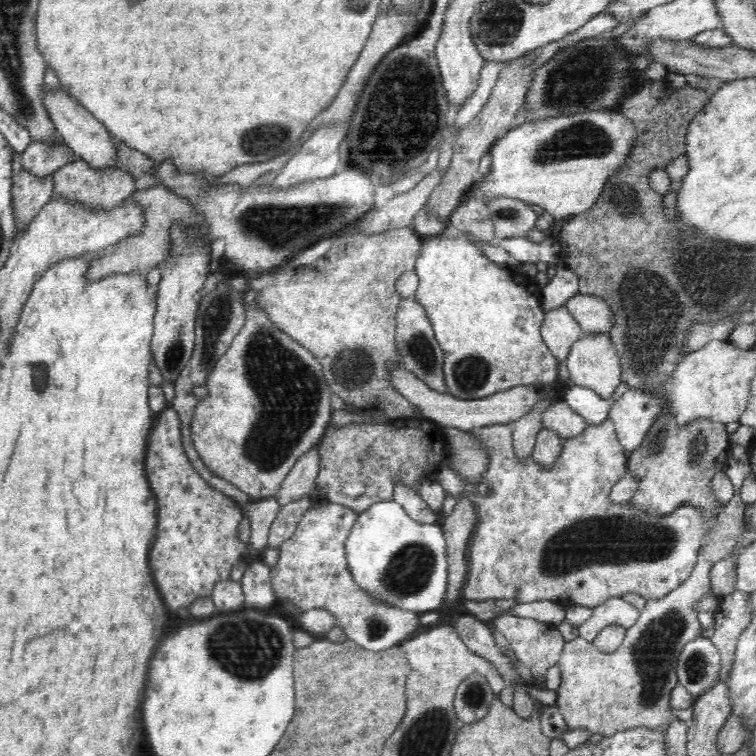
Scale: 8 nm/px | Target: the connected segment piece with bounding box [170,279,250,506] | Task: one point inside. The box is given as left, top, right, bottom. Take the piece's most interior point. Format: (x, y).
(221, 315)

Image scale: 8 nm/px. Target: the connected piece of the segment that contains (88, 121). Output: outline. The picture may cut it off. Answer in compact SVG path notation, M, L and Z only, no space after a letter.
M43 88L43 110L50 115L58 134L63 142L68 145L79 160L88 161L93 168L102 169L108 165L116 164L116 143L109 130L91 112L88 112L74 97L66 93L62 88L59 91L48 91Z

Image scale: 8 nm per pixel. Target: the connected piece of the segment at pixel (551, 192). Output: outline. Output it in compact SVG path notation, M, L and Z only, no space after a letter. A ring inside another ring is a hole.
M608 109L584 110L571 113L570 116L554 116L518 123L491 146L488 153L492 160L488 174L472 183L465 196L477 198L484 203L491 197L506 196L531 205L537 204L556 220L570 218L594 207L606 180L626 164L635 134L635 127L630 119L621 112Z

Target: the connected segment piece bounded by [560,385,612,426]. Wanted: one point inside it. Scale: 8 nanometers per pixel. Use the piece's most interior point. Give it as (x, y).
(595, 409)

